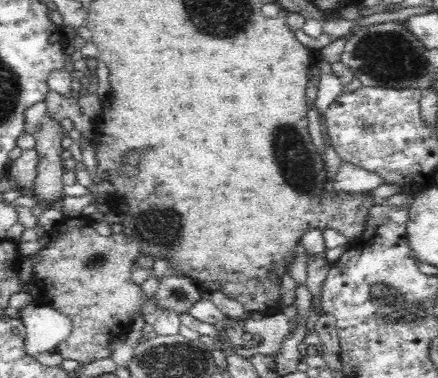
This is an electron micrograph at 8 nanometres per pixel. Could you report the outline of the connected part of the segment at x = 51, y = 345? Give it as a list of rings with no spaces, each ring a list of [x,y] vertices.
[[[30,303],[20,310],[19,318],[26,331],[23,352],[32,359],[54,351],[58,343],[68,338],[73,327],[66,315],[48,305]]]

